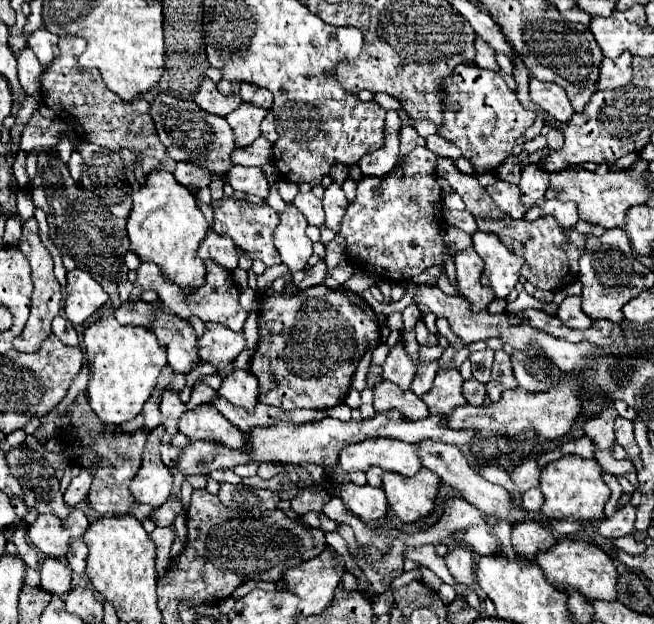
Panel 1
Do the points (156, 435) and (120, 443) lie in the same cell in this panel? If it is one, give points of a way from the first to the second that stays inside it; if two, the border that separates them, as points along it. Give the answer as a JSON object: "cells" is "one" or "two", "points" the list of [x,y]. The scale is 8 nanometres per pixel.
{"cells":"two","points":[[139,503],[132,496],[129,485],[142,467],[148,433]]}

